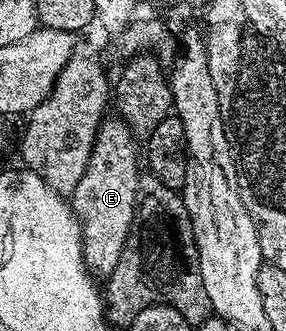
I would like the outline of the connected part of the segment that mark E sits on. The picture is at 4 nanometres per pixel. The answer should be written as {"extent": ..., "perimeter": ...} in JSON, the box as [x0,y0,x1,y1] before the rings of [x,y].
{"extent":[70,117,142,280],"perimeter":[[[105,117],[96,133],[86,172],[82,172],[78,188],[70,195],[71,208],[80,222],[84,267],[100,280],[108,279],[114,272],[114,264],[118,264],[118,256],[122,256],[134,220],[136,190],[142,173],[141,167],[136,167],[135,144],[133,132],[123,118]]]}

